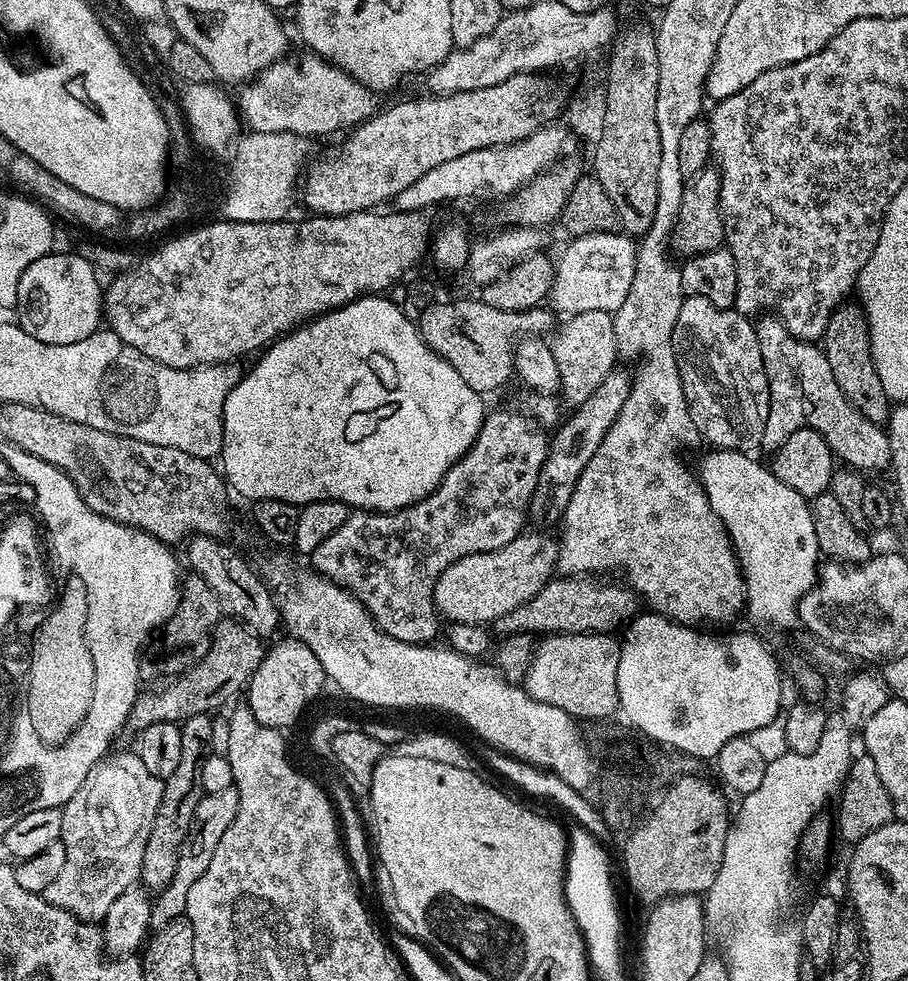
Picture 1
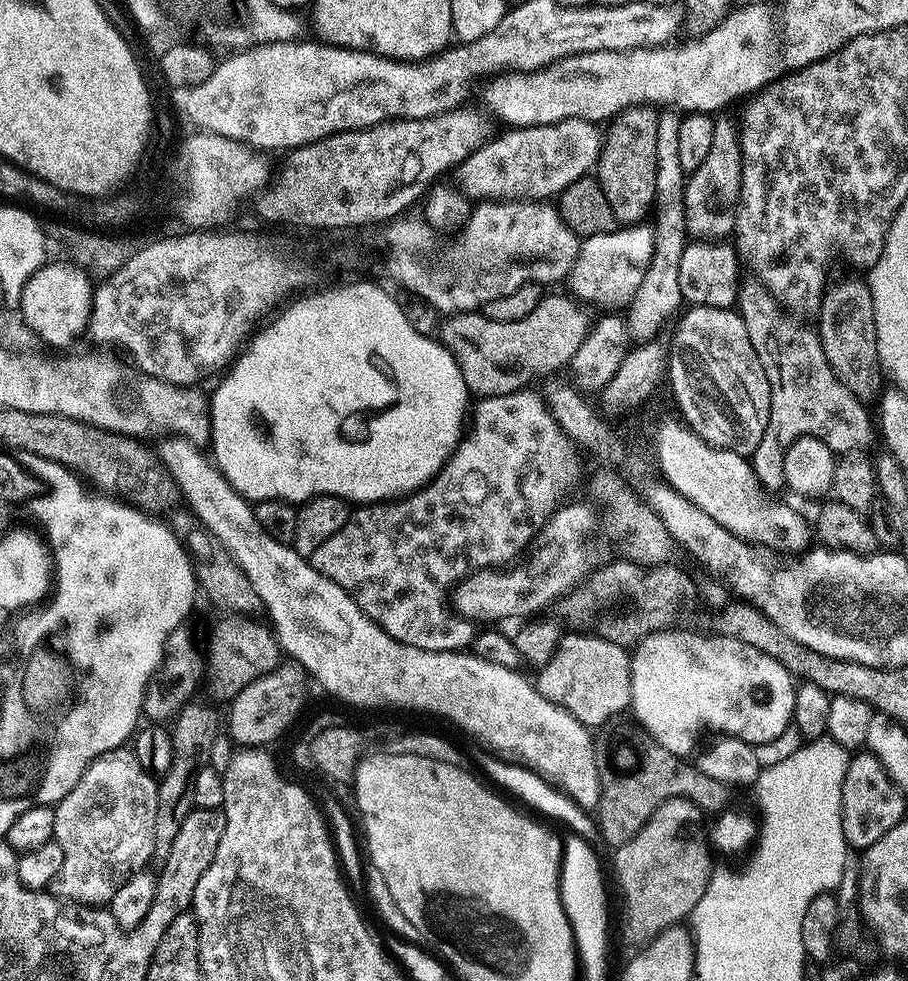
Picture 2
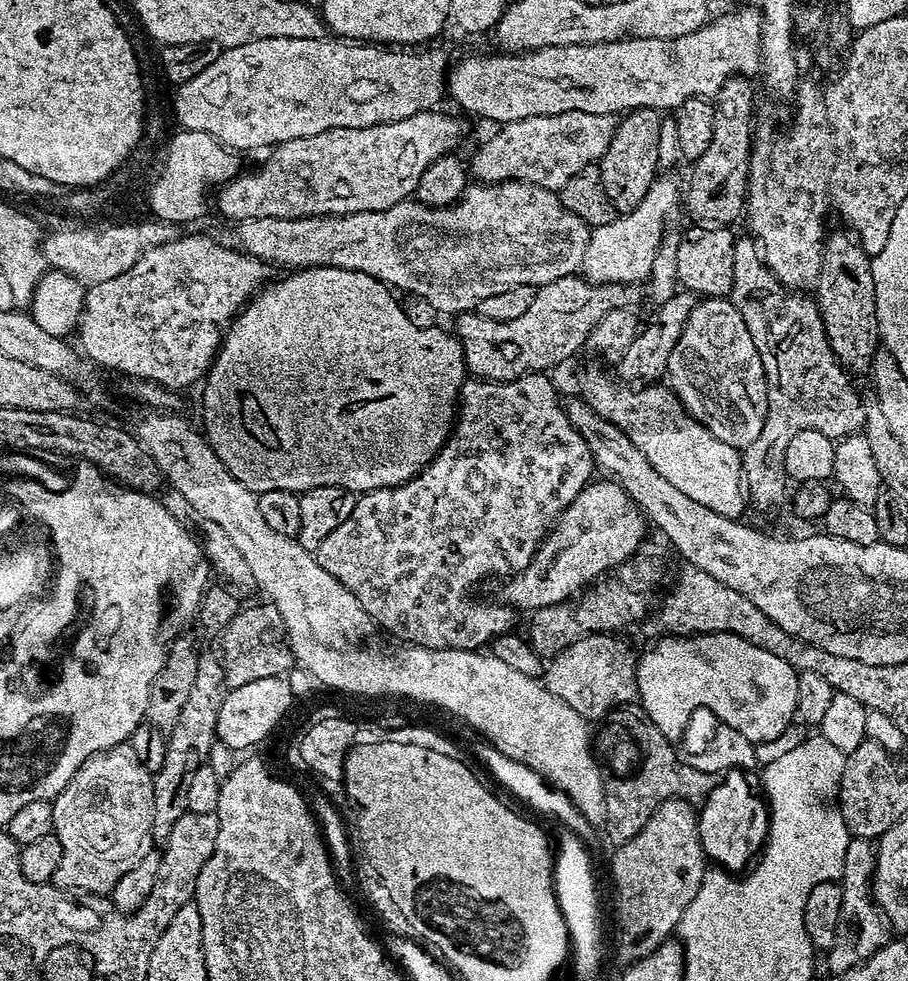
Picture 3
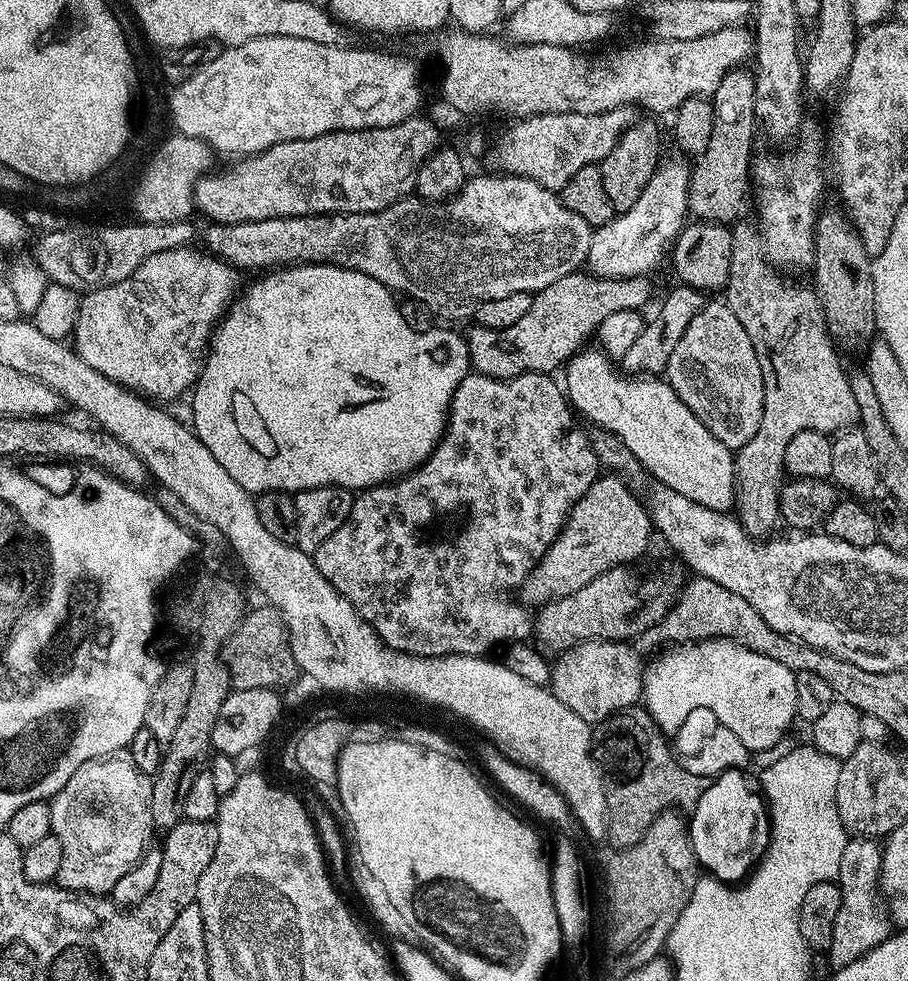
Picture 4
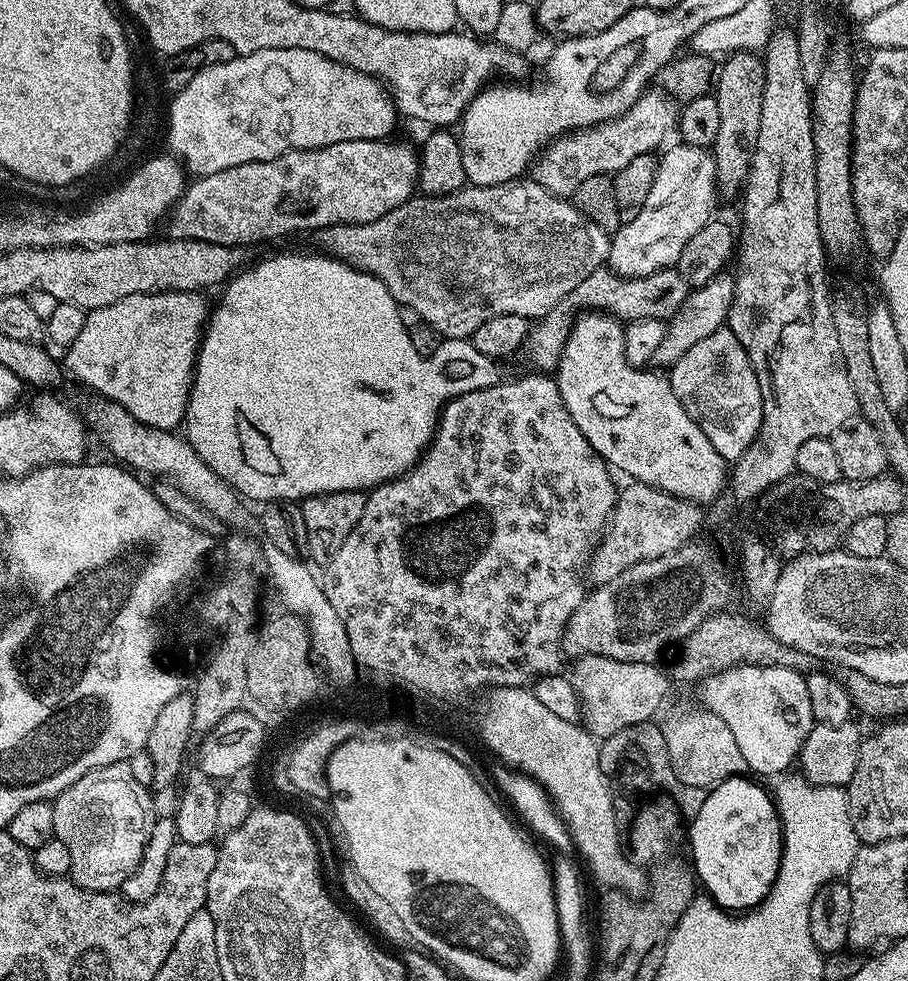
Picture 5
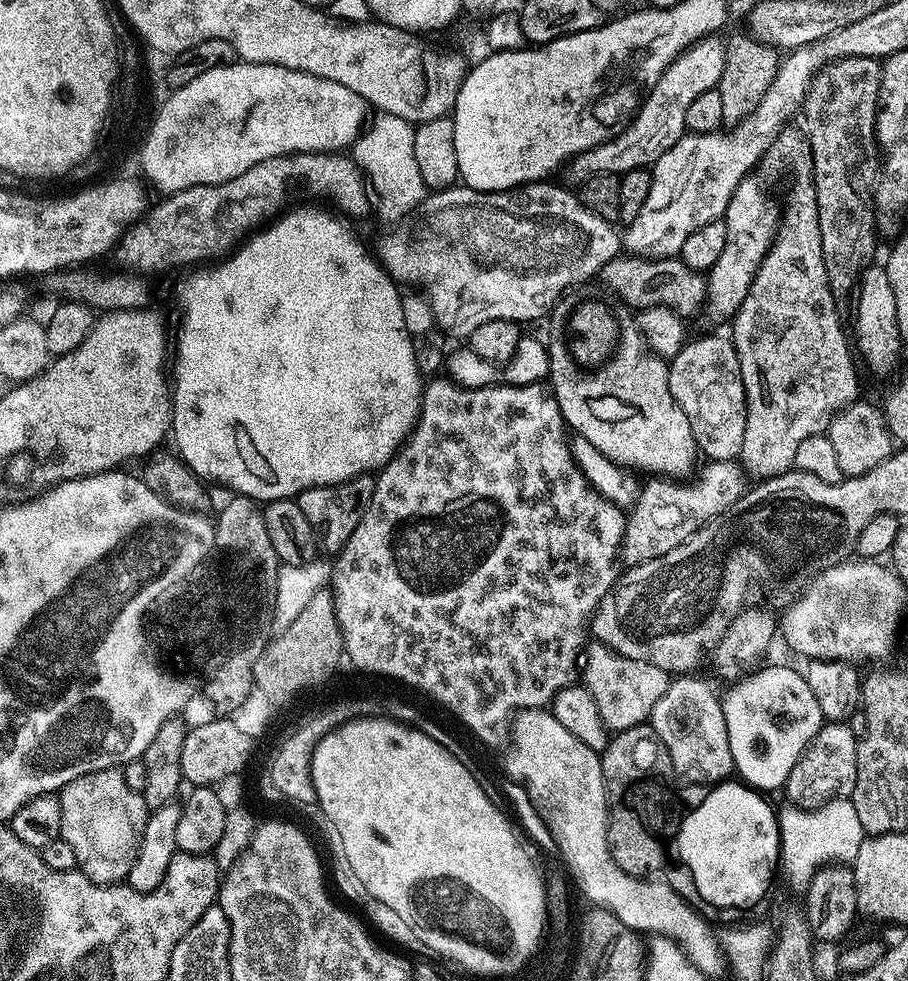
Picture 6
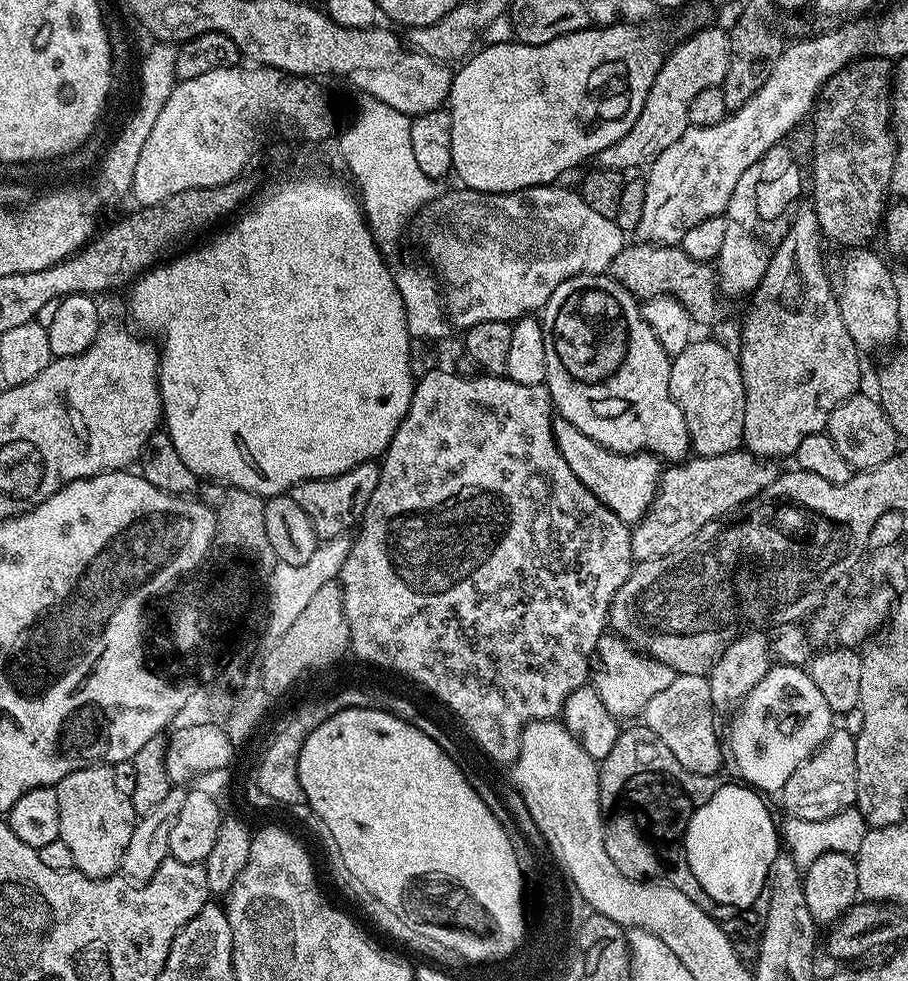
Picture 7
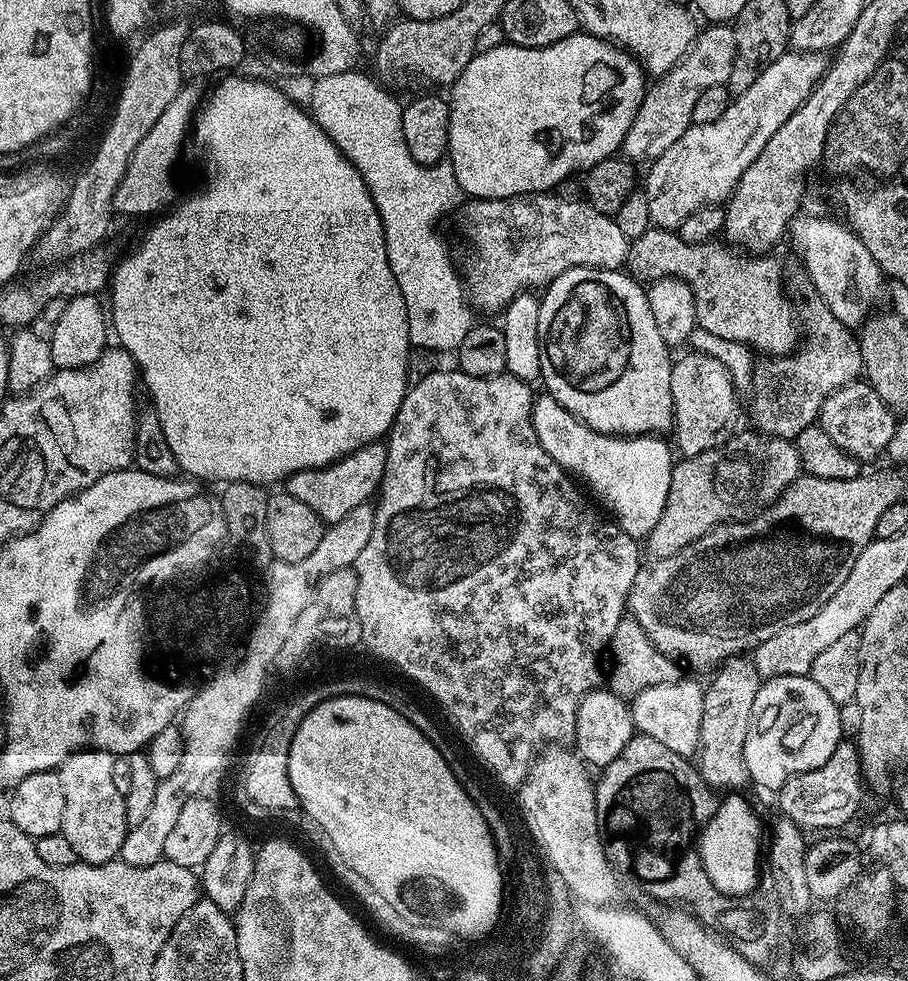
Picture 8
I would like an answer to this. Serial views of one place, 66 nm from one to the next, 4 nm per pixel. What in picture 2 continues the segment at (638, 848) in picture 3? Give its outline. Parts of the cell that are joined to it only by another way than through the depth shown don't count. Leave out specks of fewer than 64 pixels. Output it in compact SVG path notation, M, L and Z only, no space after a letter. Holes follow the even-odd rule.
M675 796L658 806L654 814L630 838L630 842L620 844L616 852L616 880L620 883L620 892L624 895L624 940L628 944L643 946L649 944L662 930L677 925L683 918L691 917L698 906L702 894L714 871L712 864L713 849L710 847L710 832L705 826L705 809L685 796Z

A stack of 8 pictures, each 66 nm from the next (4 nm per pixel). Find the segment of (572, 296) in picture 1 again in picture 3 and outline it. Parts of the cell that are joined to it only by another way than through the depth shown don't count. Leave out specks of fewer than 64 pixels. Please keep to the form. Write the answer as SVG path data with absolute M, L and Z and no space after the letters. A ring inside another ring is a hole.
M657 178L646 198L633 212L623 213L606 226L591 229L586 252L579 266L584 280L591 284L637 284L647 281L654 266L654 254L664 237L668 215L676 208L676 184Z

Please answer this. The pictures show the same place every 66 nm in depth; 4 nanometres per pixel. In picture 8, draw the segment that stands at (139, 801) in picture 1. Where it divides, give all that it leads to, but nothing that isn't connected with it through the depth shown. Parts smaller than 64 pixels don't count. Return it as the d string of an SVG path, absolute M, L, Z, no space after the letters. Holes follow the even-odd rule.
M81 750L75 752L58 771L66 810L62 810L62 826L66 842L74 846L77 861L86 864L105 864L119 857L122 842L128 836L124 792L116 785L117 757L108 752Z

